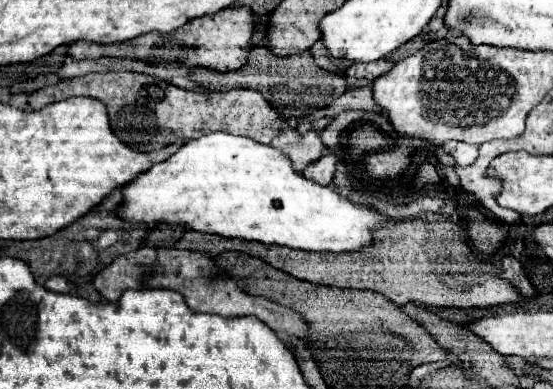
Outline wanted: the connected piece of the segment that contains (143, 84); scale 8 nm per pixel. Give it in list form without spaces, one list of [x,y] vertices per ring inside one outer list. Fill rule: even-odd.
[[[117,71],[117,73],[89,73],[75,79],[65,79],[57,85],[43,87],[29,95],[29,107],[33,111],[43,109],[49,103],[63,101],[67,97],[93,97],[99,99],[103,105],[107,105],[109,125],[113,133],[131,149],[147,153],[157,147],[173,143],[173,139],[185,139],[191,141],[195,137],[201,137],[205,133],[213,131],[225,131],[231,135],[243,135],[257,143],[271,145],[279,151],[283,151],[289,159],[295,171],[303,171],[309,163],[319,161],[323,157],[325,145],[321,143],[319,135],[315,131],[309,131],[305,135],[299,135],[295,129],[291,129],[281,115],[275,113],[259,95],[259,91],[251,89],[231,89],[227,93],[205,93],[205,91],[187,91],[179,89],[175,85],[169,85],[165,81],[159,81],[157,77],[147,77],[131,71]],[[155,85],[159,91],[163,91],[161,97],[153,97],[149,93],[149,87]]]

